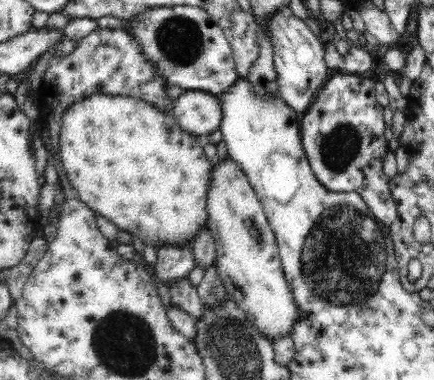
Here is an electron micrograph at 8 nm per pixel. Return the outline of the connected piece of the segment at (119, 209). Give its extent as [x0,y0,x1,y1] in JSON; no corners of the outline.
[58,93,212,247]

